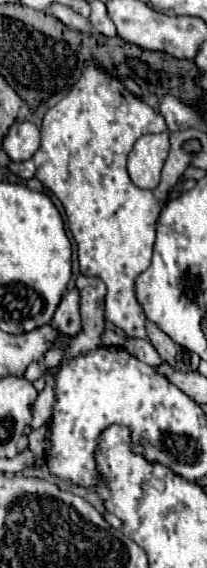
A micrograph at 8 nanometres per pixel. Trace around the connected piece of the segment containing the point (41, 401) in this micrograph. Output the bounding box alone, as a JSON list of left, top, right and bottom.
[29,369,55,429]

